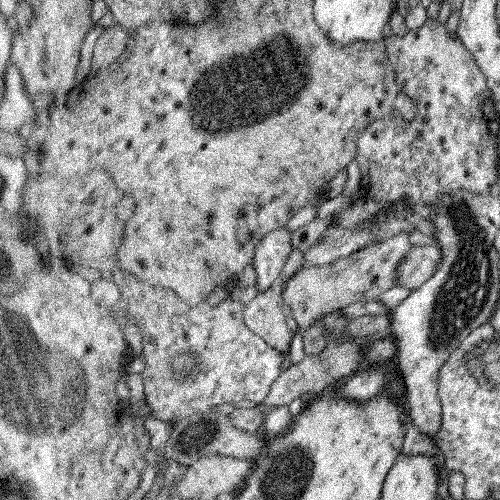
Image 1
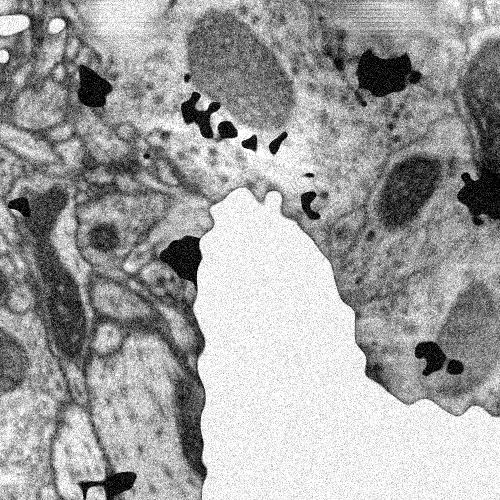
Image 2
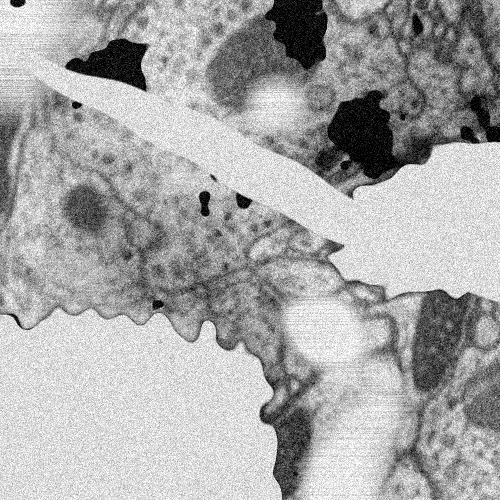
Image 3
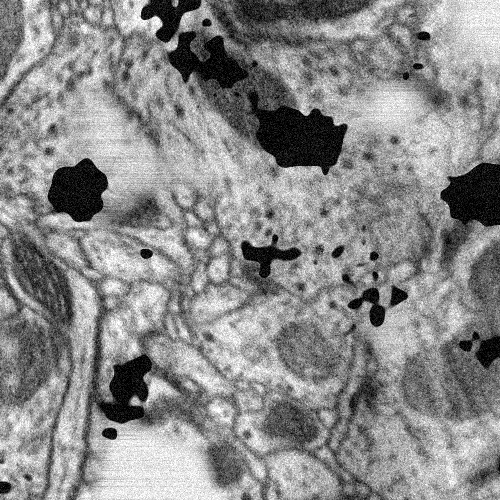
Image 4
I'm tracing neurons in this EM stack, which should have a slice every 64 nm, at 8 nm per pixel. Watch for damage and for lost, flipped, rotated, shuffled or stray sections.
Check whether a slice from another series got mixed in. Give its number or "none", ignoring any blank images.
none

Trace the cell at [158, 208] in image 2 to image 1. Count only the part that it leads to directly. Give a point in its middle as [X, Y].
[419, 265]

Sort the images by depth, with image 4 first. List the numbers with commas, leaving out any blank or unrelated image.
4, 1, 3, 2

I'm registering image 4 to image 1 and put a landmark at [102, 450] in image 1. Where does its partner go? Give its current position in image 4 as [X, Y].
[394, 433]

